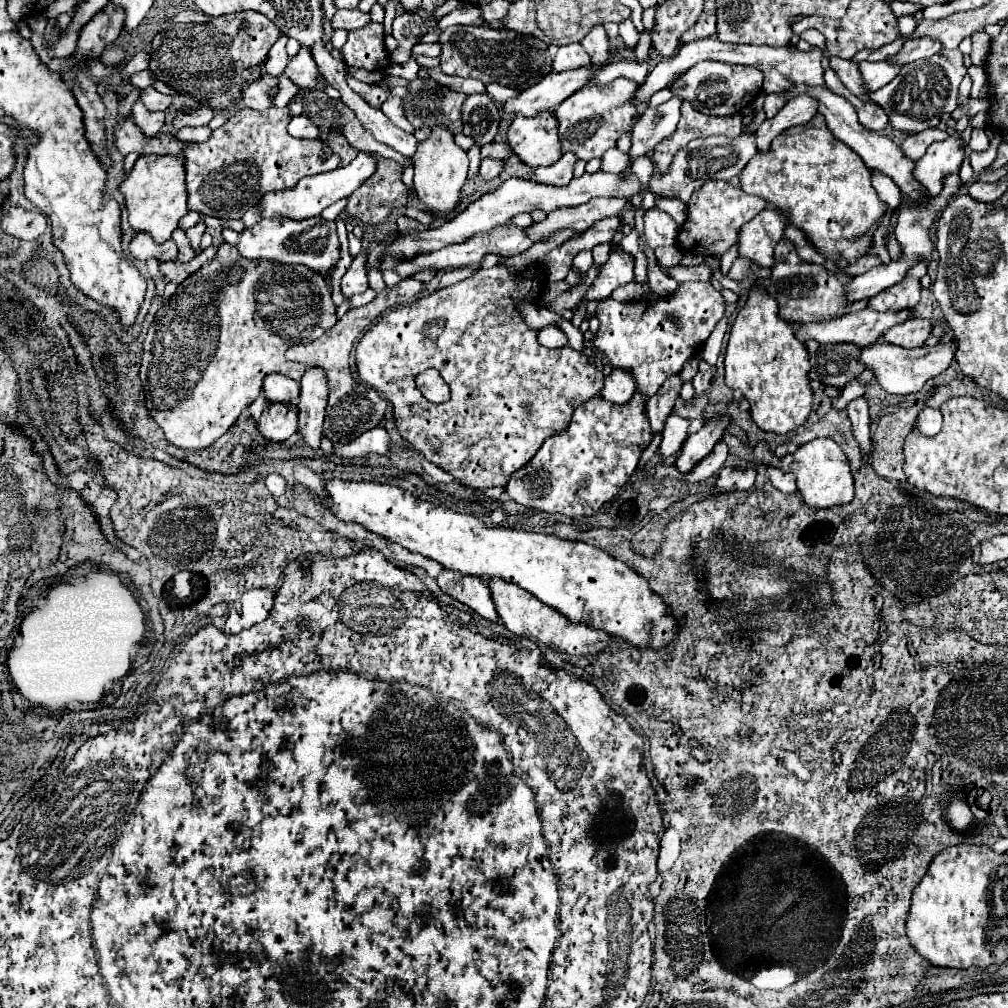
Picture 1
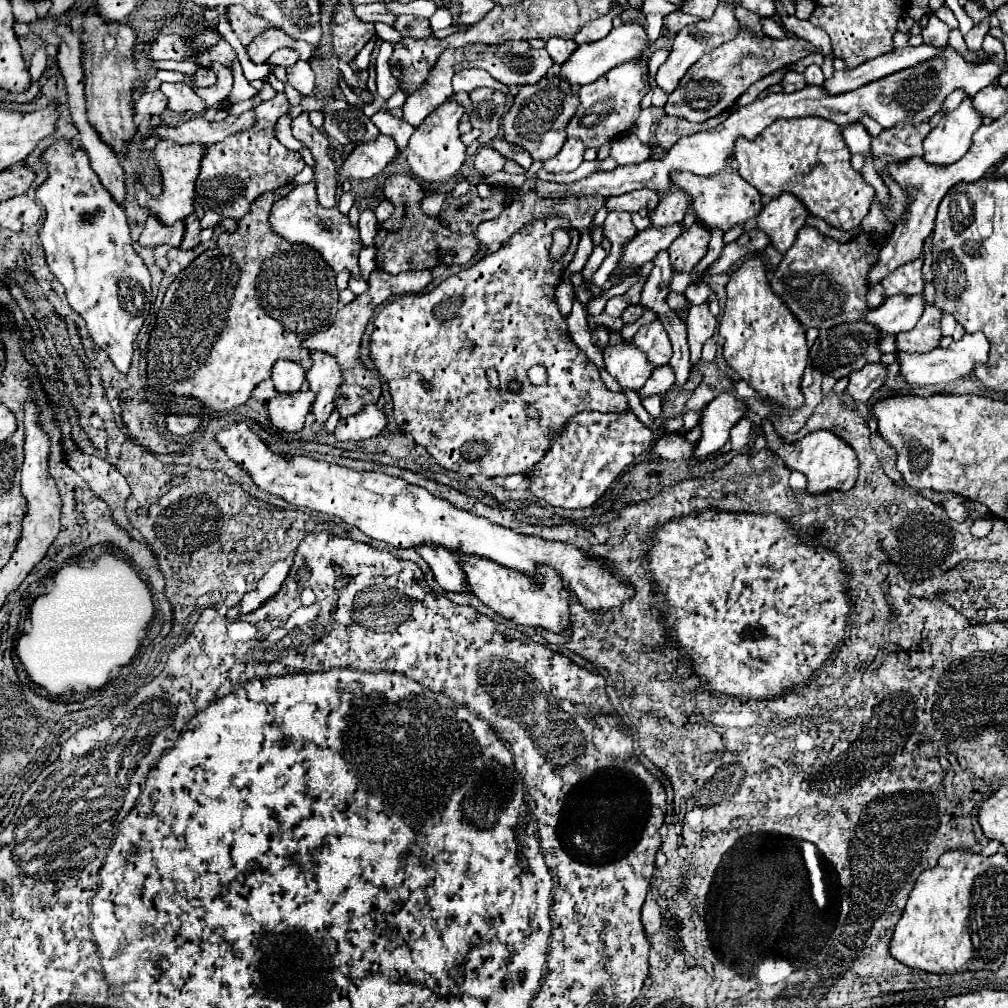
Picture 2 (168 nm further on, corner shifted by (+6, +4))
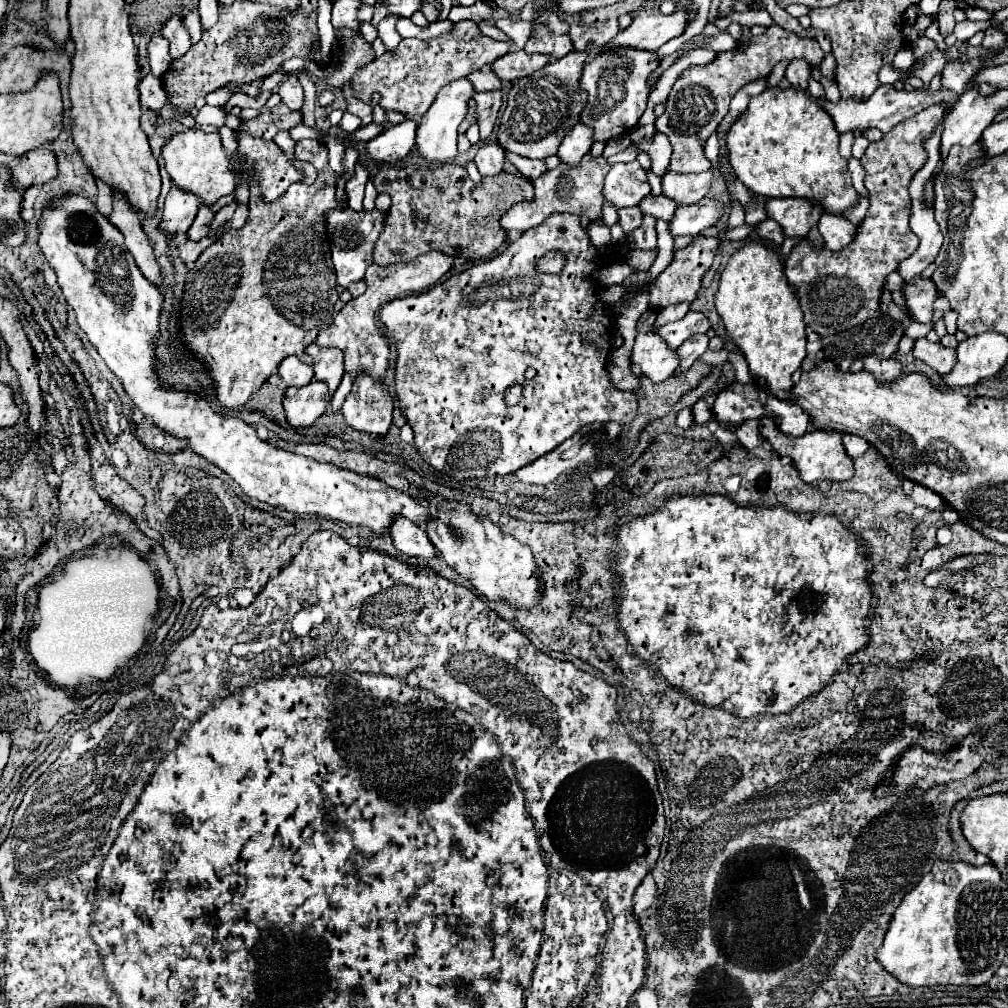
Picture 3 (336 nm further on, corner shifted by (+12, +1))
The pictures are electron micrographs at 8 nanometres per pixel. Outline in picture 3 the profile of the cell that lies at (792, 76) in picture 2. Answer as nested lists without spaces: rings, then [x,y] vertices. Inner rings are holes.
[[[792,60],[786,68],[786,80],[798,90],[808,88],[808,76],[810,76],[810,66],[806,60]]]

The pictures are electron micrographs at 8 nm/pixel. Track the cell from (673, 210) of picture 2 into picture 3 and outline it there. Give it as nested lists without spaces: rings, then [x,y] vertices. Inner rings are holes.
[[[712,170],[702,174],[678,174],[666,172],[662,178],[662,194],[676,206],[690,206],[704,198],[710,190]]]

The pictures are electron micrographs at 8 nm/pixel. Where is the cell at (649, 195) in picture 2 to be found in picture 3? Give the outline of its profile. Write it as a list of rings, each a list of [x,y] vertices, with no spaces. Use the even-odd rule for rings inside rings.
[[[646,196],[640,204],[642,208],[642,214],[650,214],[650,216],[656,216],[656,218],[664,218],[664,220],[670,220],[674,210],[678,208],[670,198],[666,196]]]

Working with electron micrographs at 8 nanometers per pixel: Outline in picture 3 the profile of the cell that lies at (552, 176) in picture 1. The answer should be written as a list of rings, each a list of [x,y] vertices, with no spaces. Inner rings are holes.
[[[576,124],[562,140],[556,156],[560,158],[562,164],[578,164],[578,160],[582,160],[584,154],[588,154],[592,146],[592,130],[584,124]]]

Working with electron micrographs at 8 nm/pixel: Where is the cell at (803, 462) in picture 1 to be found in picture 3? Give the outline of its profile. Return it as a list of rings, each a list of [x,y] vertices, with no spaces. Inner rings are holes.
[[[770,416],[760,418],[760,434],[772,444],[774,452],[778,456],[788,456],[794,464],[796,470],[800,472],[800,478],[804,482],[818,482],[818,480],[850,480],[854,476],[854,464],[852,458],[846,454],[844,446],[842,446],[842,436],[840,432],[826,432],[826,430],[812,430],[806,436],[794,438],[794,436],[786,436],[782,434],[774,420]]]

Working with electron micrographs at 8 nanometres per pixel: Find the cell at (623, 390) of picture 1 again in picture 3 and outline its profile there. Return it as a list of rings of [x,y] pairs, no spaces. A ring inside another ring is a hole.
[[[640,332],[636,336],[630,362],[634,368],[640,370],[642,376],[652,380],[654,384],[670,378],[678,366],[676,352],[674,350],[670,352],[666,342],[654,332],[646,332],[646,334]]]

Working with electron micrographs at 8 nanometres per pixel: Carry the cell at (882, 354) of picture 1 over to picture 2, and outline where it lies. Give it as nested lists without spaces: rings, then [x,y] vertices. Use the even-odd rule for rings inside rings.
[[[966,333],[960,341],[954,341],[948,349],[938,347],[938,349],[932,349],[932,353],[922,353],[922,355],[900,353],[898,361],[900,361],[902,377],[910,385],[936,385],[936,383],[950,383],[972,373],[976,363],[988,361],[988,353],[990,353],[990,341],[986,339],[984,333],[972,333],[972,335]]]

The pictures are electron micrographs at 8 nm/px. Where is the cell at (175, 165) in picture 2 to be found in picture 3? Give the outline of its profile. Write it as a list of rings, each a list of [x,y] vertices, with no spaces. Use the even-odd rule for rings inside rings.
[[[200,128],[180,132],[172,136],[170,142],[164,144],[162,158],[166,164],[166,172],[172,178],[172,184],[186,192],[196,192],[196,196],[206,206],[212,206],[218,198],[234,192],[236,178],[228,168],[228,154],[222,150],[218,132],[204,132]]]

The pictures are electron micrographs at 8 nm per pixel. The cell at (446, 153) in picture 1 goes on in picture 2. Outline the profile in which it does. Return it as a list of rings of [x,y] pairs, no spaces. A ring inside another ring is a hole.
[[[450,99],[444,105],[440,105],[440,109],[432,111],[422,121],[422,125],[414,129],[406,153],[408,153],[408,165],[420,181],[438,185],[446,179],[452,179],[458,173],[458,169],[462,167],[464,157],[466,157],[466,145],[460,141],[460,131],[458,131],[462,113],[464,113],[464,107]]]

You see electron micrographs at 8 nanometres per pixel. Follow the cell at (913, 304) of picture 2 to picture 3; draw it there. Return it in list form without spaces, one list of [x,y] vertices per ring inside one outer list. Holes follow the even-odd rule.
[[[916,276],[916,280],[908,282],[902,288],[904,294],[904,308],[908,310],[910,320],[920,322],[920,324],[928,324],[932,320],[932,312],[934,312],[934,300],[938,296],[936,286],[932,280],[924,280],[922,276]]]

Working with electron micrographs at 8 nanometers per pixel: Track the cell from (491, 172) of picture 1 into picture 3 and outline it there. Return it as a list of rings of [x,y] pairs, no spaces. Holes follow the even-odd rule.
[[[590,48],[586,52],[570,52],[564,58],[548,62],[542,70],[534,72],[532,76],[520,78],[512,84],[512,90],[508,92],[506,98],[506,108],[500,114],[498,126],[500,144],[484,144],[478,148],[474,156],[474,162],[482,176],[494,176],[502,172],[504,150],[534,160],[544,160],[556,154],[562,138],[578,122],[578,116],[586,104],[586,92],[578,88],[578,80],[590,56],[592,56]]]

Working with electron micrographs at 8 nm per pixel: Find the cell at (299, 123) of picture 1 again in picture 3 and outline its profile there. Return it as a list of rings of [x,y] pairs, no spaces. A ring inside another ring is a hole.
[[[298,140],[296,142],[296,152],[294,156],[298,160],[308,160],[316,166],[318,170],[318,178],[312,186],[304,186],[304,184],[294,184],[286,190],[284,196],[280,196],[278,200],[274,202],[262,202],[260,198],[260,190],[258,186],[254,184],[250,188],[250,202],[248,202],[248,222],[242,230],[228,230],[224,232],[212,246],[208,246],[200,258],[194,262],[194,268],[186,272],[184,276],[184,294],[180,298],[180,308],[178,308],[178,320],[180,320],[180,342],[182,346],[188,350],[188,354],[192,354],[192,358],[196,362],[202,362],[210,380],[212,380],[212,386],[216,390],[216,398],[220,402],[220,406],[226,406],[226,408],[240,408],[268,378],[270,374],[278,368],[278,364],[286,358],[286,356],[298,356],[302,362],[310,364],[312,358],[304,352],[308,344],[312,344],[316,340],[316,334],[322,330],[322,328],[328,328],[334,320],[334,302],[338,300],[338,294],[336,294],[336,274],[334,274],[334,266],[332,266],[332,260],[330,260],[330,248],[328,248],[328,242],[326,242],[326,230],[324,230],[324,214],[332,208],[340,208],[338,202],[334,200],[334,174],[332,174],[332,168],[328,164],[328,150],[326,146],[318,144],[318,140]]]

